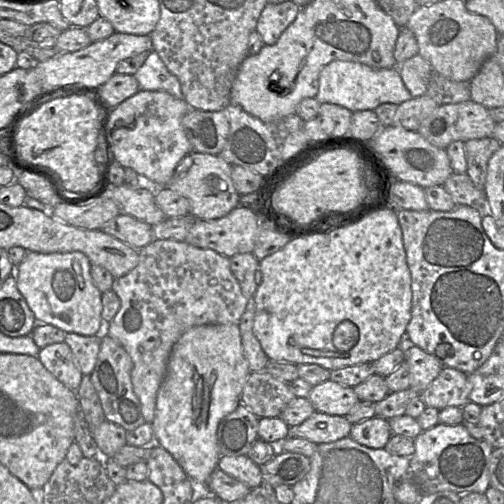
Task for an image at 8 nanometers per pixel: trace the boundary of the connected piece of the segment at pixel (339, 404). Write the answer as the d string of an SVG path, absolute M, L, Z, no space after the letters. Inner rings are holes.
M331 379L313 386L307 399L315 411L338 416L346 416L359 402L352 387Z

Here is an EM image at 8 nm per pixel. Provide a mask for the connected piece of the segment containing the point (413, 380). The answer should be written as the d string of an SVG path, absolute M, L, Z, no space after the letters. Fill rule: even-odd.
M415 345L405 352L404 360L410 370L409 388L418 393L422 393L444 368L437 356Z

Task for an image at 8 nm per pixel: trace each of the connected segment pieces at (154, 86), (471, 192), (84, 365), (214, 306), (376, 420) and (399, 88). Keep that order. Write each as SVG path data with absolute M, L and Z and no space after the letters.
M153 49L134 74L140 90L161 90L184 99L179 79L171 73L158 53Z
M453 173L443 184L457 205L470 206L481 213L481 217L490 215L490 207L485 189L478 189L466 174Z
M100 330L97 335L82 336L76 333L67 333L64 342L70 347L75 362L83 375L91 375L93 372L101 340Z
M169 239L154 240L145 247L137 250L139 251L139 262L137 266L124 276L116 278L113 281L112 290L120 299L120 308L117 314L109 323L109 327L107 328L107 335L117 341L131 357L133 362L133 368L131 371L131 382L133 385L133 390L141 403L141 411L145 421L152 423L155 417L157 393L165 378L168 360L174 344L178 341L184 332L194 326L207 324L239 325L240 318L245 311L248 299L243 295L241 287L231 271L229 258L217 253L214 250L202 249L192 246L184 241L180 242Z
M377 416L353 424L350 431L353 440L372 449L384 448L391 436L389 420Z
M334 60L325 65L319 74L319 90L315 99L319 103L331 103L347 108L352 113L374 110L384 103L399 105L412 99L405 87L398 67L375 69L367 65L343 60Z

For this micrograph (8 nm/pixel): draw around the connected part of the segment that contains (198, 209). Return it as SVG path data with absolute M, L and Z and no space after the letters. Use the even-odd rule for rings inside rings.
M191 151L178 163L175 173L166 187L189 201L190 214L196 219L219 219L239 205L240 195L234 187L231 169L232 165L220 155Z

